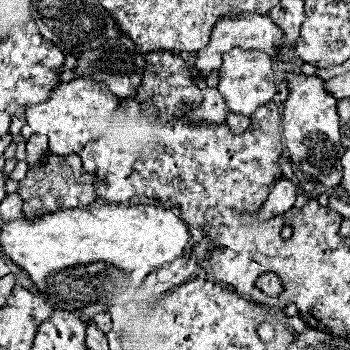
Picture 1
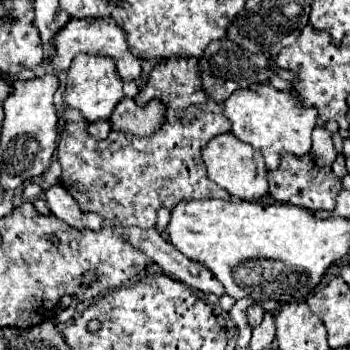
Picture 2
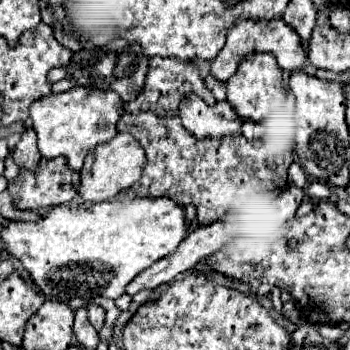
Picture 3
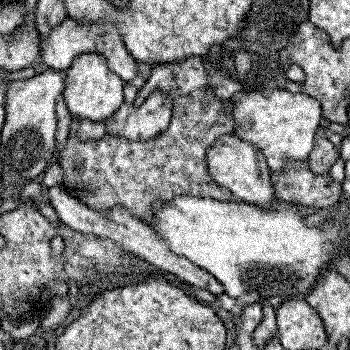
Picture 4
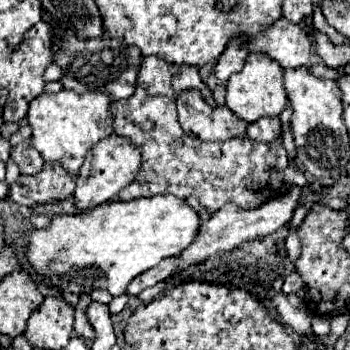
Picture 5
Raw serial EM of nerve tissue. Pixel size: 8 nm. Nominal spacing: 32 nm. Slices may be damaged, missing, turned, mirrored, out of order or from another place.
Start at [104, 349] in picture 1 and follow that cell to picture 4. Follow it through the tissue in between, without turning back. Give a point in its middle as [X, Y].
[265, 332]

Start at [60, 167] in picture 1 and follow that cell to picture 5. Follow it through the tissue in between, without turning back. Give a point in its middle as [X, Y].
[54, 183]

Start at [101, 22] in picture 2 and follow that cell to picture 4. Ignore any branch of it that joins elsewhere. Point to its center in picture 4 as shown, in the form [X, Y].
[69, 39]

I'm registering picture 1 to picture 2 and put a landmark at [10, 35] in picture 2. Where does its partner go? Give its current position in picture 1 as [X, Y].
[329, 30]

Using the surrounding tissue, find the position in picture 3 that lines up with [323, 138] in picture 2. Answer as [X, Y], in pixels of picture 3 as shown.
[26, 138]

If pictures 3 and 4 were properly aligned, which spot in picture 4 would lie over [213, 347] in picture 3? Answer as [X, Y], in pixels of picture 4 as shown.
[136, 347]

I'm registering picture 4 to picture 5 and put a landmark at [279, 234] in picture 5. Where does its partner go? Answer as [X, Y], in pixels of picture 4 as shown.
[70, 234]

